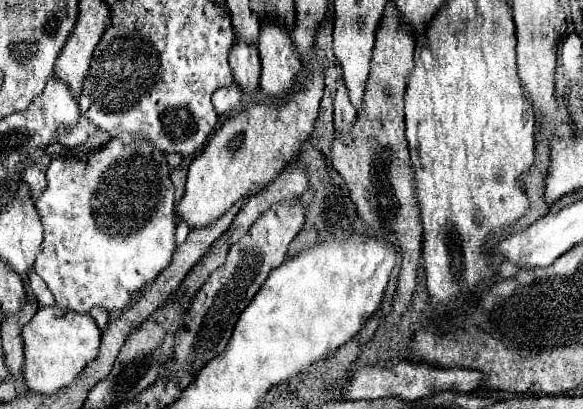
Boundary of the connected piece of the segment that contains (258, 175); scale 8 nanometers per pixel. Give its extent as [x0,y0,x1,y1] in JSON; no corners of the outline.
[177,71,323,229]

